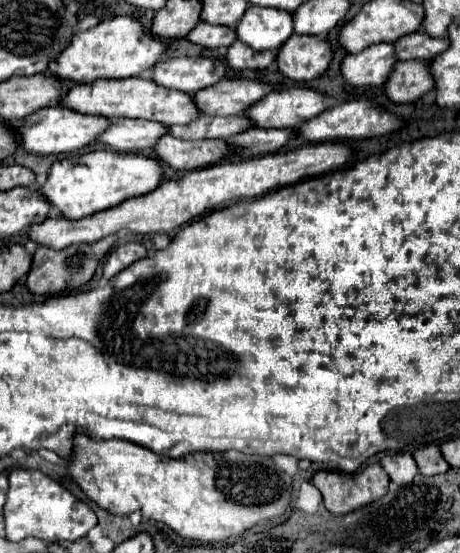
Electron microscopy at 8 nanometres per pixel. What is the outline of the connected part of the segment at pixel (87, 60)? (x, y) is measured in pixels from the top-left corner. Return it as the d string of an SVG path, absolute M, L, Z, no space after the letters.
M115 17L87 31L73 35L73 41L49 65L49 73L65 83L91 83L95 79L125 79L151 69L163 55L165 47L159 39L145 35L143 27L133 17Z

